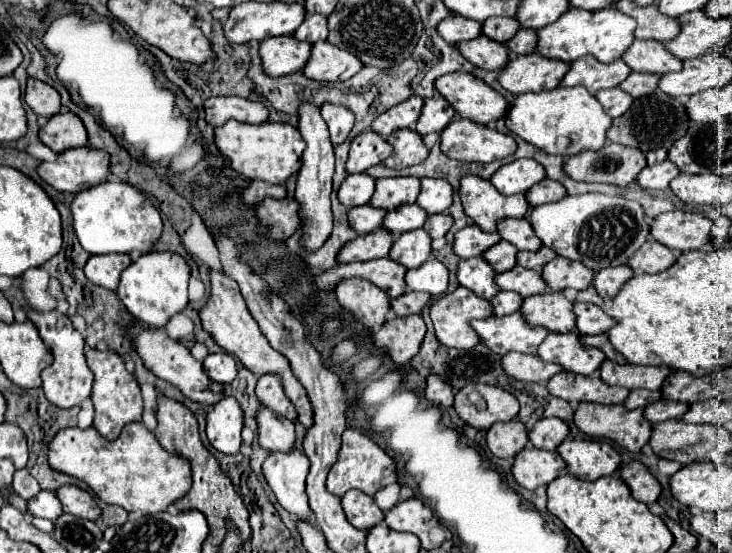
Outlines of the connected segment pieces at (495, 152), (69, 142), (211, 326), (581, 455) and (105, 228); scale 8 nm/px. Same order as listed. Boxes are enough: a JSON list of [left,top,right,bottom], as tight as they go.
[[440,119,516,163],[40,113,88,151],[200,271,312,427],[558,439,622,481],[70,181,162,255]]

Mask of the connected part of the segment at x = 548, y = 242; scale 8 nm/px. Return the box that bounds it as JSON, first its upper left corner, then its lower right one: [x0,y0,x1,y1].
[532,193,650,271]

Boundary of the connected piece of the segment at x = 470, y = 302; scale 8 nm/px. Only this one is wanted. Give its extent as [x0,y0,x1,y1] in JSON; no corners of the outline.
[430,287,492,349]

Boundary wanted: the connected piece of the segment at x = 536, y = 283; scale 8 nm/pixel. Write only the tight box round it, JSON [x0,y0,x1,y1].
[496,265,548,297]

